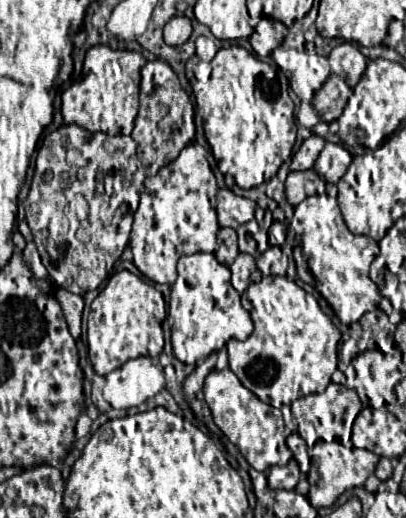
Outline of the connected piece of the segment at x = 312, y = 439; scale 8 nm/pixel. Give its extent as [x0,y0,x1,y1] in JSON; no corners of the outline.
[291,383,363,449]

